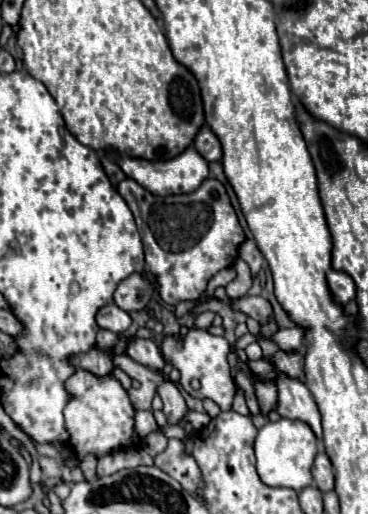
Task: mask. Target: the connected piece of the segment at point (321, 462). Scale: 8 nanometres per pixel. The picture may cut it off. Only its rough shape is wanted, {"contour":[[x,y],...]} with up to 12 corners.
{"contour":[[324,451],[312,465],[320,491],[334,489],[334,467]]}

